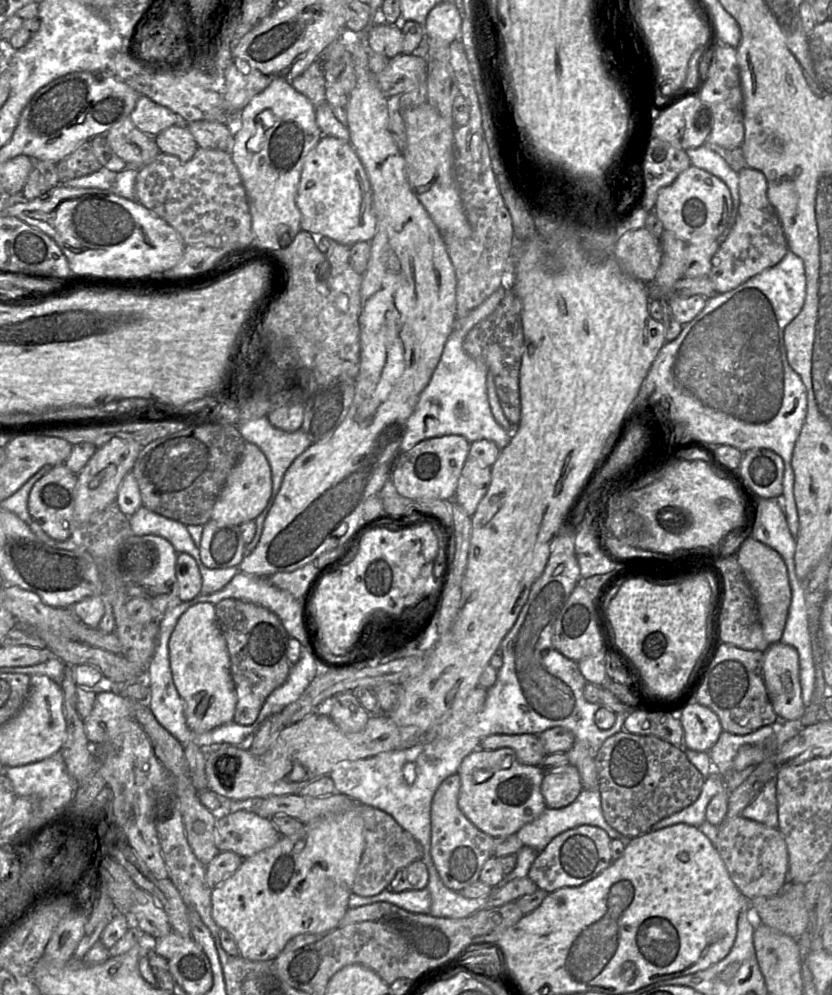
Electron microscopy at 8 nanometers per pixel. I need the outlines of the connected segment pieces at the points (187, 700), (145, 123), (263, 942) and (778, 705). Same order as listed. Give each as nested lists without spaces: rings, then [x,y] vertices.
[[[202,602],[179,618],[169,640],[173,681],[184,704],[188,727],[200,735],[233,721],[237,696],[230,671],[226,640],[216,620],[215,606]]]
[[[140,96],[130,115],[134,125],[143,133],[156,137],[173,125],[188,128],[188,122],[169,108]]]
[[[344,813],[336,816],[326,816],[305,826],[306,833],[299,839],[281,837],[272,847],[262,850],[249,858],[242,858],[243,862],[234,874],[212,889],[212,917],[220,928],[227,930],[232,935],[239,949],[240,956],[245,959],[250,961],[273,961],[295,936],[300,934],[325,934],[335,929],[349,909],[349,897],[353,893],[352,888],[356,871],[365,849],[362,818],[356,813]]]
[[[782,642],[764,652],[763,679],[769,700],[780,720],[799,720],[805,714],[797,650]]]

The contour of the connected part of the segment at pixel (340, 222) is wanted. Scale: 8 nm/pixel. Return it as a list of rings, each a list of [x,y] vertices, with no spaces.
[[[322,135],[303,165],[296,195],[301,229],[340,244],[370,242],[377,230],[372,189],[366,170],[350,141]]]

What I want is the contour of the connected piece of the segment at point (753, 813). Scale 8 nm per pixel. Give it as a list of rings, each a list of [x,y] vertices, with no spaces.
[[[777,778],[769,780],[757,797],[741,812],[741,816],[778,829]]]

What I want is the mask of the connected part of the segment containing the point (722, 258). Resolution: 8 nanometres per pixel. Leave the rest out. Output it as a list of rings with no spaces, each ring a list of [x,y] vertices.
[[[745,167],[739,172],[740,205],[735,225],[712,259],[708,274],[716,293],[725,293],[735,289],[753,276],[778,264],[789,251],[779,216],[767,197],[767,180],[765,175],[756,169]]]

